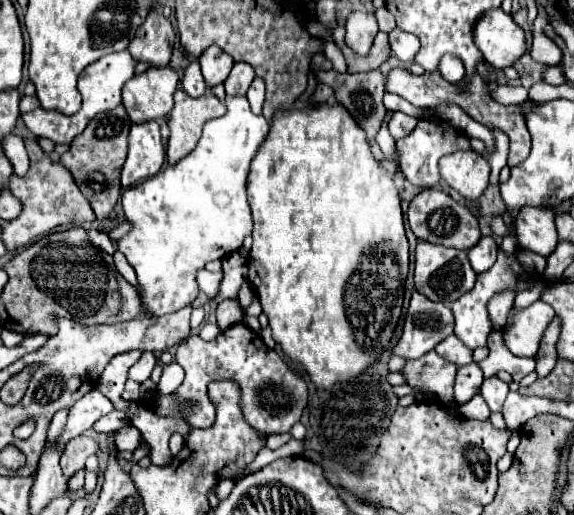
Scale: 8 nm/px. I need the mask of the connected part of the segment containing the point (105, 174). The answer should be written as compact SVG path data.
M122 105L112 111L98 113L88 123L88 127L70 143L70 149L60 157L60 165L64 165L72 173L82 195L90 201L98 221L104 221L112 213L114 205L120 199L120 191L122 191L120 169L124 165L126 151L128 151L126 137L128 137L130 125L132 123Z

